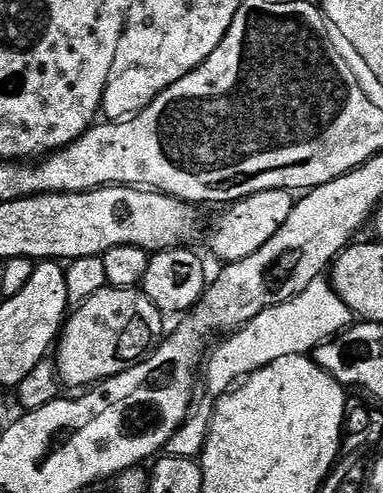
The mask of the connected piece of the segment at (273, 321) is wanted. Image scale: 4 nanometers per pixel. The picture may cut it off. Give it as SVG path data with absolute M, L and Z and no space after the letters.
M322 277L311 281L303 293L291 297L291 301L283 301L279 305L271 305L271 309L263 309L259 317L253 317L247 321L239 330L232 332L220 340L217 348L214 346L208 352L207 362L203 367L203 387L205 383L205 392L200 392L199 398L194 402L189 416L185 418L185 424L181 430L173 436L172 443L169 444L167 451L174 459L197 459L201 450L205 447L207 433L209 432L209 423L213 419L213 409L218 399L223 395L229 394L234 386L255 374L259 369L271 365L271 361L279 361L279 357L291 357L292 355L309 355L316 352L322 343L328 343L330 339L336 339L343 331L348 331L354 322L355 316L353 310L346 305L335 293L332 282L328 278Z

